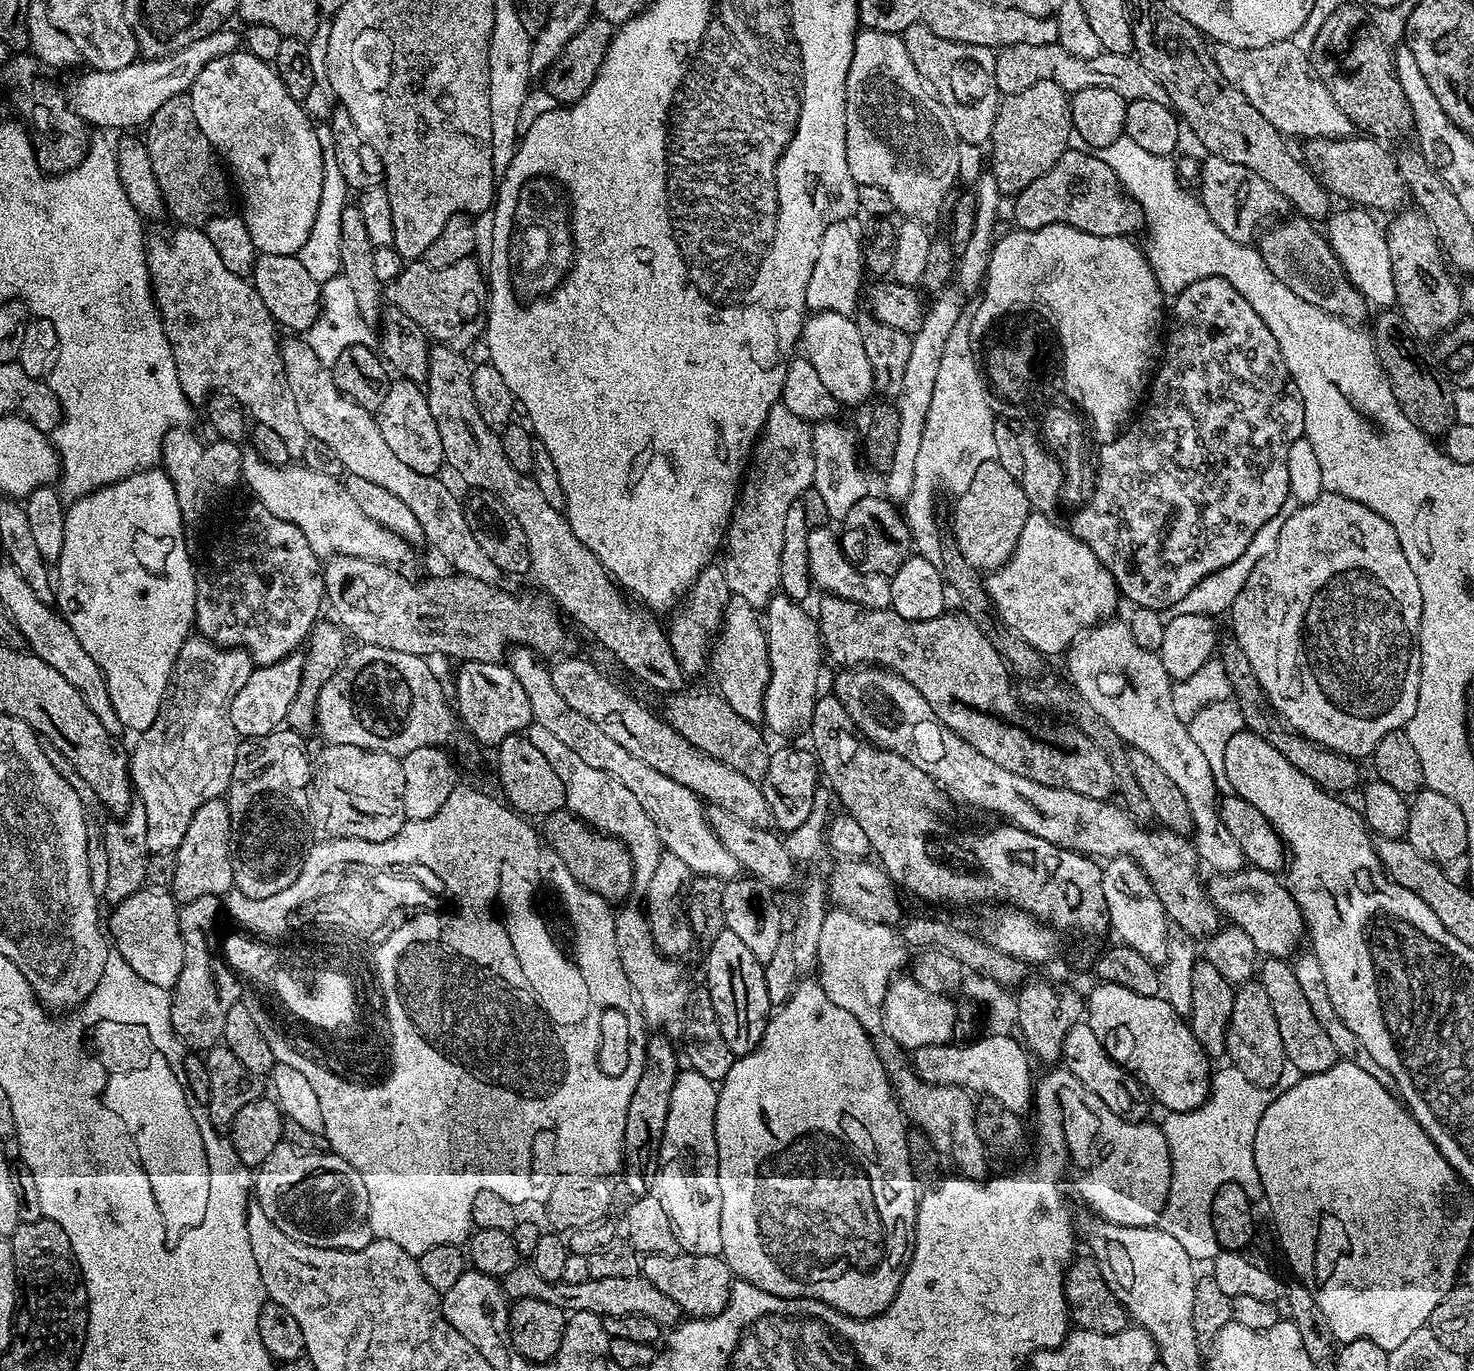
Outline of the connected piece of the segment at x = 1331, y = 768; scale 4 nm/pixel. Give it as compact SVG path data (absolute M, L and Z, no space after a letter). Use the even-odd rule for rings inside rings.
M1225 634L1219 637L1218 658L1226 669L1226 675L1230 677L1232 699L1235 700L1238 710L1242 710L1242 718L1247 731L1258 734L1258 738L1270 742L1270 746L1274 746L1274 750L1278 750L1278 754L1282 754L1282 758L1290 762L1290 766L1302 770L1306 778L1310 778L1326 792L1344 794L1340 792L1348 792L1356 783L1357 785L1361 783L1360 768L1356 765L1359 763L1353 757L1331 752L1329 748L1321 748L1299 732L1292 731L1284 723L1284 719L1273 710L1272 703L1266 698L1258 682L1258 674L1254 674L1254 666L1250 666L1250 658L1246 658L1242 646L1238 646L1236 636Z

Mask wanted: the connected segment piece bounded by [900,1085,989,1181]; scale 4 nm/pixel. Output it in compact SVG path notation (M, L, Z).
M958 1085L922 1086L917 1096L904 1096L900 1111L911 1123L912 1120L916 1123L913 1125L924 1132L926 1138L930 1138L941 1157L948 1159L949 1156L956 1163L955 1171L959 1175L979 1181L989 1175L988 1160L984 1157L986 1145L976 1129L976 1104L971 1091Z

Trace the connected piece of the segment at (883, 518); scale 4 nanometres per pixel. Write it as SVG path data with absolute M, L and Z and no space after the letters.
M869 494L858 498L858 503L845 514L839 525L838 539L845 558L858 571L873 572L890 578L898 570L898 566L902 566L902 562L913 555L914 549L903 511L897 506L895 508L891 499L880 496Z

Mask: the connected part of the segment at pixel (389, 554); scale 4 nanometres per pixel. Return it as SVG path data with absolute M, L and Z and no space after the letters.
M250 446L242 451L240 474L243 483L248 483L249 490L256 495L255 503L270 510L270 514L298 526L298 530L306 534L306 542L310 542L310 550L314 550L316 556L357 556L393 566L411 562L413 545L366 518L350 490L346 490L343 479L315 472L300 462L268 464Z

